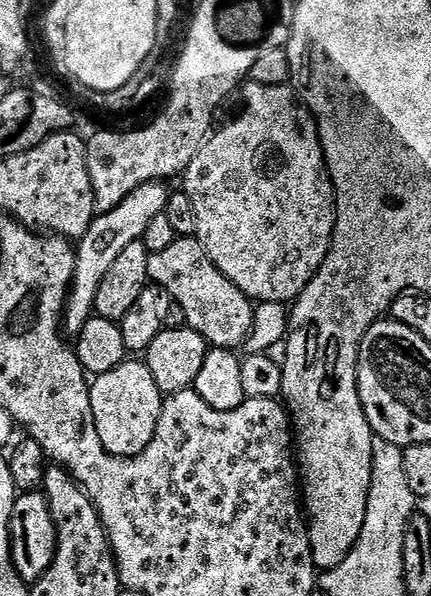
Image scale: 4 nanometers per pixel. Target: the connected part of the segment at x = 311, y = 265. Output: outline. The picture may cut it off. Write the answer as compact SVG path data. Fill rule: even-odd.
M256 85L251 89L253 90L252 96L249 97L244 112L233 123L226 124L220 132L217 130L205 143L198 153L198 157L194 157L194 161L182 176L182 182L184 182L182 189L190 197L190 201L194 201L194 209L198 213L198 238L203 243L204 248L207 249L214 265L218 265L220 272L226 277L230 277L230 281L234 281L234 285L238 285L238 289L242 289L242 293L246 293L249 299L257 304L283 303L288 305L303 293L306 285L310 285L310 281L326 261L336 224L336 191L332 187L332 177L328 173L328 161L324 154L324 140L320 138L319 126L307 106L297 96L296 100L288 92L287 86L262 87Z

